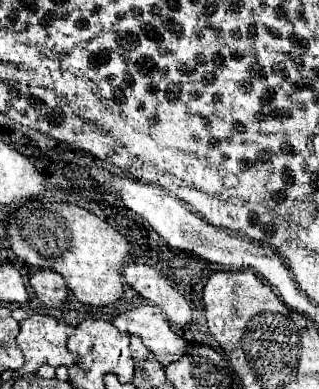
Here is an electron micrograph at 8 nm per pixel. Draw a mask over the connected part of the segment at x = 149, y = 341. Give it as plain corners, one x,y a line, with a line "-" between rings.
147,304
127,310
113,318
113,326
139,336
163,366
169,366
187,350
187,342
169,328
159,306

